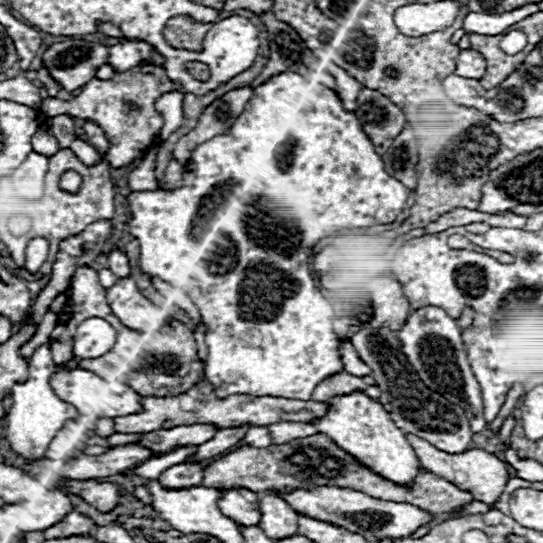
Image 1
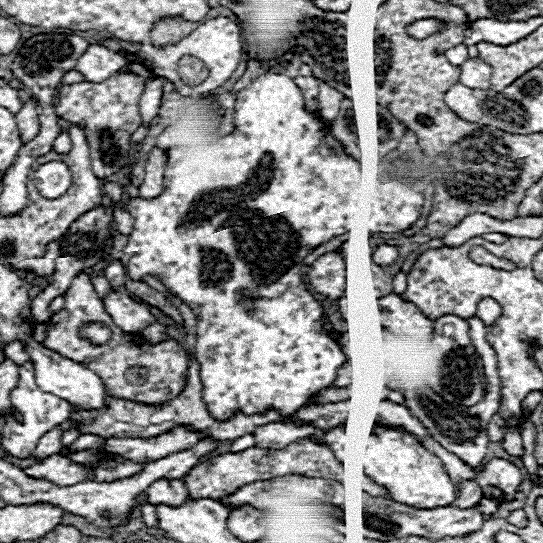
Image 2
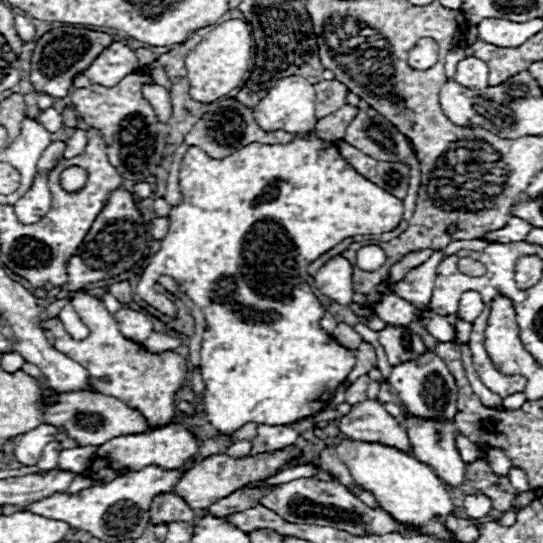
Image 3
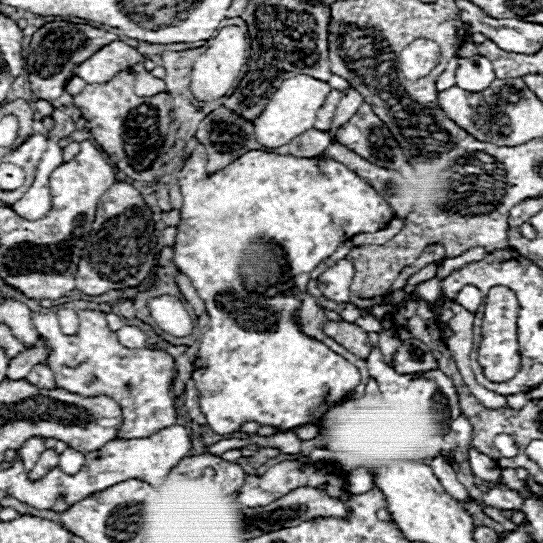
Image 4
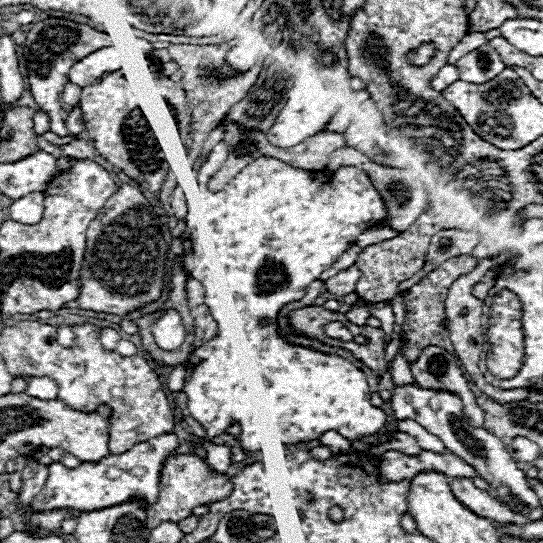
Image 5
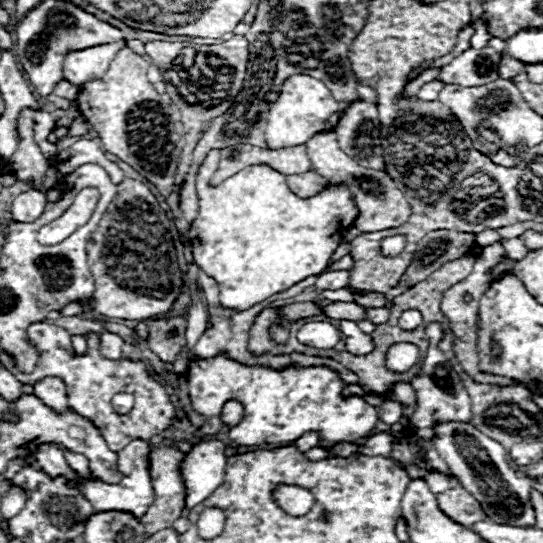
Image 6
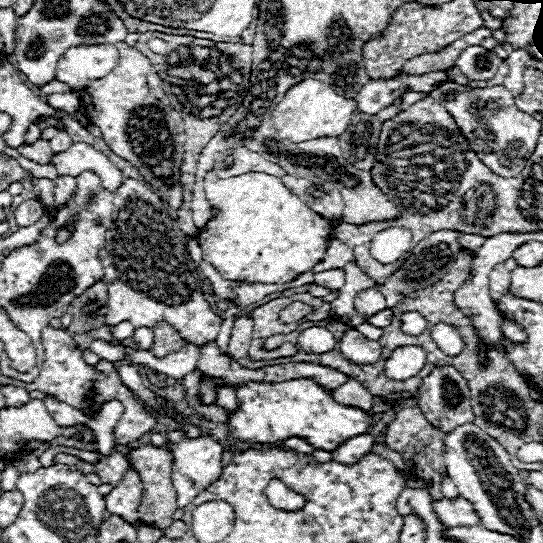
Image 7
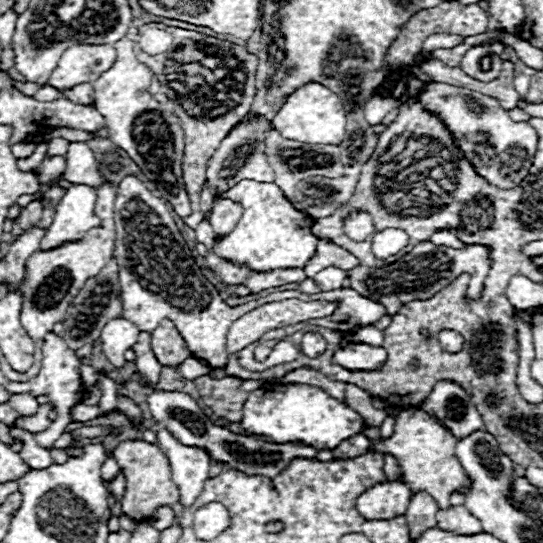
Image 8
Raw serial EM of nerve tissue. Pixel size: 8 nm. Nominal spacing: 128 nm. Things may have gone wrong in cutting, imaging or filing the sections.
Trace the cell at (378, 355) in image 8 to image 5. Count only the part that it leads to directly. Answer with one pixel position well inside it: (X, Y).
(358, 315)

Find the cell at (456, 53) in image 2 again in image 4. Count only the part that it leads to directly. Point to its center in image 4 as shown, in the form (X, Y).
(447, 81)

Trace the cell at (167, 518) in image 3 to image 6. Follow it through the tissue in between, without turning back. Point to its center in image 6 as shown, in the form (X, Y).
(166, 540)

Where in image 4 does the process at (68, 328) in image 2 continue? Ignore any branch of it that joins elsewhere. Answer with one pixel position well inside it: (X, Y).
(94, 363)

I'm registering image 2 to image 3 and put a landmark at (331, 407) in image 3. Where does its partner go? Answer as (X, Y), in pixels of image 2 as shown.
(326, 405)

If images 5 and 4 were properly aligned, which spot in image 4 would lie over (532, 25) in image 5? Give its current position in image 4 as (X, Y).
(529, 30)

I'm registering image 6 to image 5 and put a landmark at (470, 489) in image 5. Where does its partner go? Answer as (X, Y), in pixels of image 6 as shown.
(457, 490)

